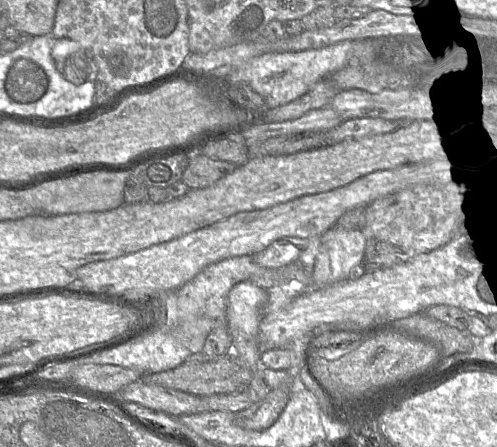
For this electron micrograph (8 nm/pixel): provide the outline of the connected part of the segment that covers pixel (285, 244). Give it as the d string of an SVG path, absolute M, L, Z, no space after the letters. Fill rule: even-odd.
M288 237L277 240L270 244L267 248L257 254L245 255L254 256L256 262L265 268L280 268L287 264L294 263L298 260L302 251L307 247L309 238Z

